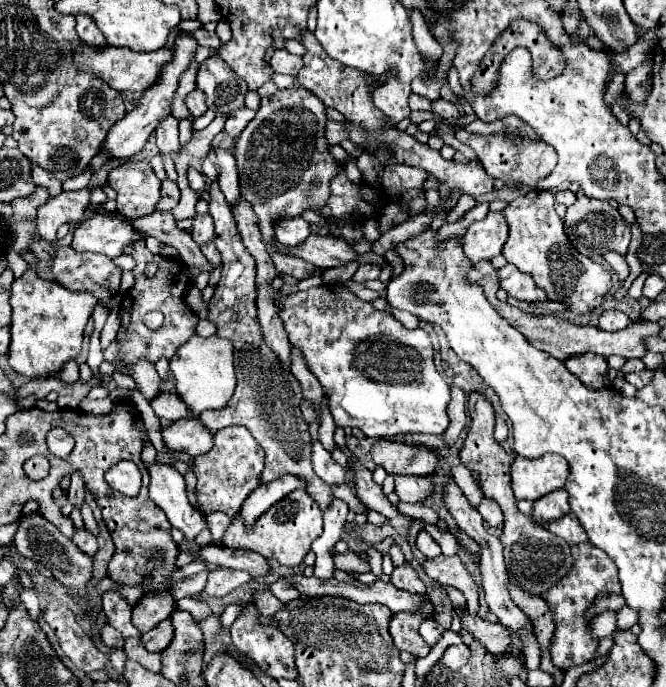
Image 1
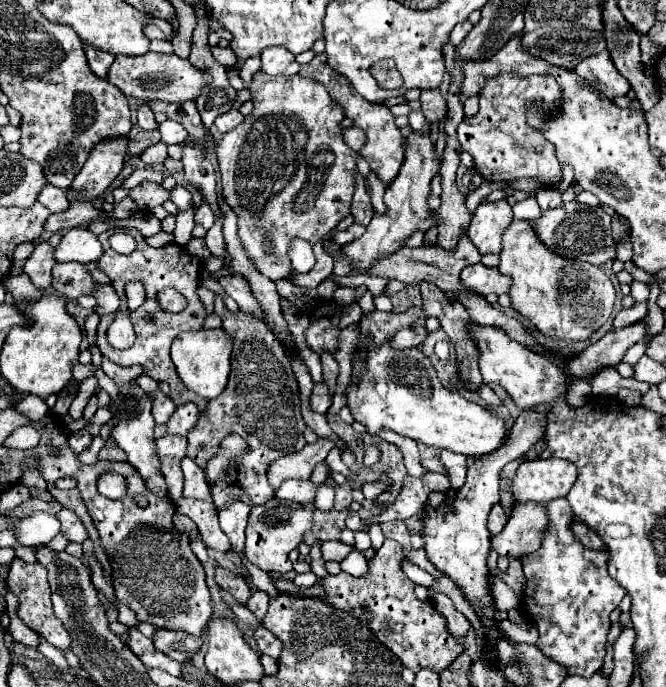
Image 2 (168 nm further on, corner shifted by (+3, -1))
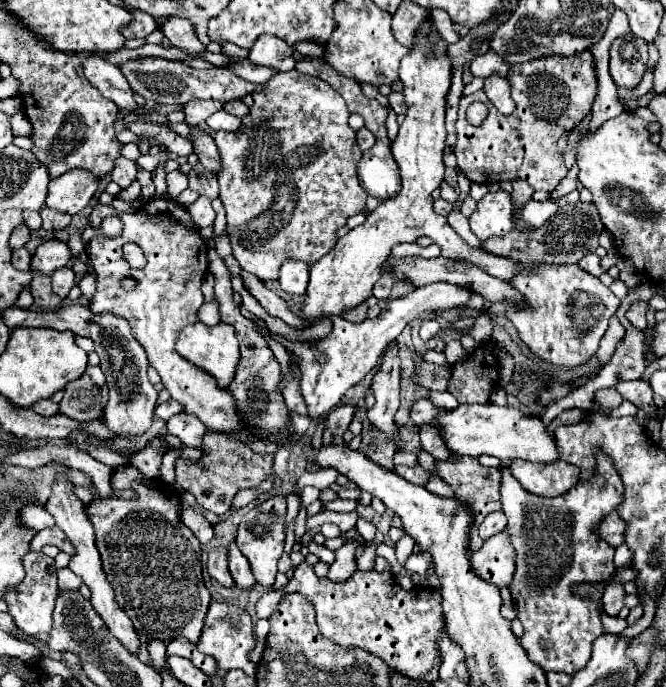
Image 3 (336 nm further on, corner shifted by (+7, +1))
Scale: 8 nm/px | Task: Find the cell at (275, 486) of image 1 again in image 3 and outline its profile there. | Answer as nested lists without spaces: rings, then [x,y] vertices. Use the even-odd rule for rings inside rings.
[[[345,404],[345,406],[339,406],[335,408],[323,422],[323,430],[325,432],[331,432],[331,434],[339,434],[343,436],[353,420],[353,404]]]

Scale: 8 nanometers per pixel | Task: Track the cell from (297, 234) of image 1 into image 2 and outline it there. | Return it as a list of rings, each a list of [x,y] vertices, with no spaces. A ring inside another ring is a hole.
[[[293,240],[289,246],[289,260],[295,274],[307,274],[315,264],[311,244],[307,240]]]

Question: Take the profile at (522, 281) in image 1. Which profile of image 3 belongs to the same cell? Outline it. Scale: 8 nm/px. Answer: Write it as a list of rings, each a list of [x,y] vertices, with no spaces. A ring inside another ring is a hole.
[[[435,282],[429,286],[415,288],[411,294],[391,300],[385,310],[375,320],[365,320],[361,324],[353,324],[343,320],[341,316],[331,316],[333,332],[327,338],[317,340],[315,344],[303,344],[295,342],[289,344],[289,348],[299,356],[299,368],[301,368],[301,394],[305,398],[305,404],[309,408],[309,416],[321,416],[333,406],[341,402],[341,396],[355,386],[359,380],[365,378],[365,374],[377,364],[379,354],[385,350],[389,342],[393,342],[403,328],[413,322],[423,312],[441,312],[441,310],[455,310],[463,308],[473,296],[473,290],[461,290],[461,286],[449,286],[447,282]]]

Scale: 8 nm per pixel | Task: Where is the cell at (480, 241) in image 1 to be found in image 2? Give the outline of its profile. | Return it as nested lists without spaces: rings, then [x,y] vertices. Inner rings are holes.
[[[507,200],[485,202],[471,218],[469,238],[481,254],[499,254],[503,230],[511,224],[513,212]]]

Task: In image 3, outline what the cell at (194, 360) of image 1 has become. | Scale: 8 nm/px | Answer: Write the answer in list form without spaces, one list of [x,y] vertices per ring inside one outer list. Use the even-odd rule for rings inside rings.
[[[197,322],[193,326],[185,326],[179,332],[177,344],[175,344],[177,354],[181,354],[185,360],[195,364],[197,368],[205,370],[209,376],[215,378],[219,388],[227,388],[229,382],[233,380],[235,366],[239,362],[239,342],[235,338],[235,330],[229,324],[217,324],[217,326],[205,326],[203,322]]]

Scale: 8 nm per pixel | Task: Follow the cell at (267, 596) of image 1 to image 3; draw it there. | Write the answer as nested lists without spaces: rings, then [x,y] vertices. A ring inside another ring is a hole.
[[[215,548],[209,552],[207,570],[209,570],[209,576],[215,578],[221,586],[225,586],[225,588],[235,586],[231,574],[229,574],[229,568],[227,568],[227,550],[225,548]]]

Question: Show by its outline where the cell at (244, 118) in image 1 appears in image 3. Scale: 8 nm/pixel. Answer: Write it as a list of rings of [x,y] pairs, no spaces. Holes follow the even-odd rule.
[[[219,110],[215,114],[211,114],[207,118],[207,126],[213,130],[213,132],[219,132],[219,130],[227,130],[227,132],[235,132],[239,130],[241,126],[241,118],[229,114],[227,110]]]

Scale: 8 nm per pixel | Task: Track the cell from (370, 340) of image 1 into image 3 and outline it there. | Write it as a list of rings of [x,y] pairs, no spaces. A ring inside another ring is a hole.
[[[417,398],[409,410],[411,422],[419,428],[433,422],[445,446],[457,456],[481,456],[489,454],[499,460],[529,460],[529,462],[553,462],[557,460],[557,446],[541,424],[539,416],[527,416],[517,408],[495,404],[459,404],[455,410],[435,406],[429,398]]]

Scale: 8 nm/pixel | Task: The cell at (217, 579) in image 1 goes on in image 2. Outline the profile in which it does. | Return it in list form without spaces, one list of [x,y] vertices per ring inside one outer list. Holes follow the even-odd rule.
[[[255,590],[255,592],[253,592],[253,598],[247,602],[247,608],[255,614],[255,618],[257,618],[259,624],[261,624],[261,620],[265,618],[267,606],[269,606],[269,596],[267,596],[267,592],[263,592],[263,590]]]

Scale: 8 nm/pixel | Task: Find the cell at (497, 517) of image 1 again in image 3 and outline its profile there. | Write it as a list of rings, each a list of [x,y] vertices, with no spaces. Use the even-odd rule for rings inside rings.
[[[497,510],[497,512],[485,516],[485,520],[483,520],[481,526],[479,526],[479,536],[481,536],[483,540],[487,540],[487,538],[491,538],[493,534],[505,530],[505,526],[507,526],[507,518],[505,518],[505,514],[503,514],[501,510]]]

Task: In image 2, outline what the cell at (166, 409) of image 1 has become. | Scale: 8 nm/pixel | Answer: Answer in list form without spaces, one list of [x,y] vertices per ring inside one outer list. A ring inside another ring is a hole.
[[[185,404],[179,406],[177,412],[169,418],[167,430],[177,436],[187,436],[195,428],[197,420],[199,420],[199,408],[195,404]]]

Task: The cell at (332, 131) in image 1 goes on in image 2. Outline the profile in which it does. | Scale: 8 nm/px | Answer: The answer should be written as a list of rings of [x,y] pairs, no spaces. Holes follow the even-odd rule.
[[[357,126],[347,128],[345,130],[345,142],[351,144],[353,150],[361,150],[365,146],[365,132],[361,128],[357,128]]]

